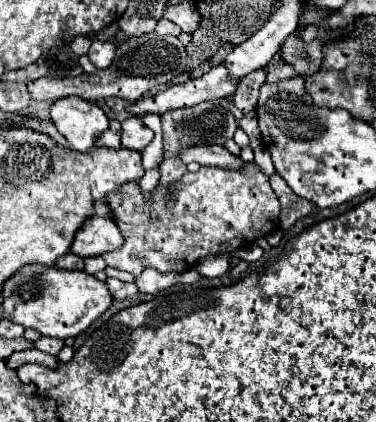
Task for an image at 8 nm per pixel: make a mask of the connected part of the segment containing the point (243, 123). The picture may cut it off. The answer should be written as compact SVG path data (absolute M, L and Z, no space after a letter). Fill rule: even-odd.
M254 112L244 114L244 116L238 120L238 128L248 134L248 138L250 138L250 148L252 148L252 150L254 150L256 146L260 146L260 130L258 130L256 114L254 114Z

